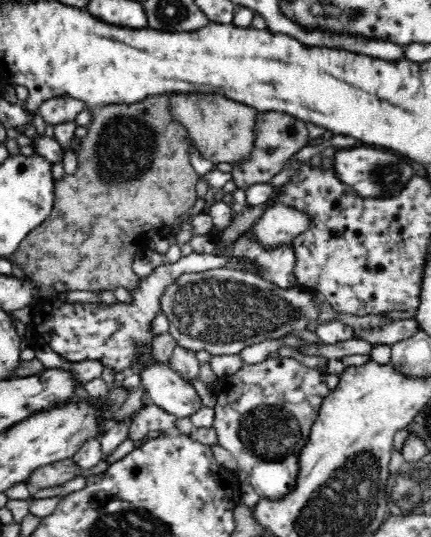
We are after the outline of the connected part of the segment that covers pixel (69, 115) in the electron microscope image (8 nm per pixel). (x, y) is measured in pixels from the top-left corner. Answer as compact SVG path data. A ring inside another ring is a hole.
M64 95L45 100L36 112L42 116L46 124L54 126L75 120L77 114L80 114L84 109L85 102L83 100Z

